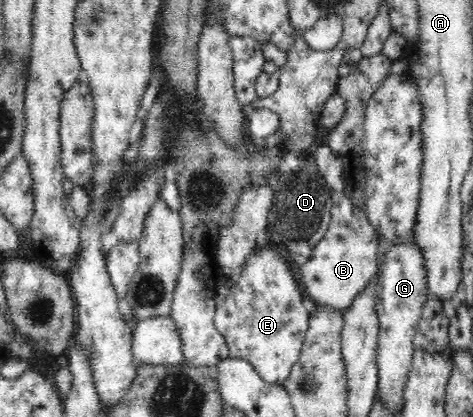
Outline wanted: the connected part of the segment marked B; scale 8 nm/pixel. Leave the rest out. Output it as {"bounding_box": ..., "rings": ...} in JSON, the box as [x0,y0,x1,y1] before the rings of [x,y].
{"bounding_box":[299,190,380,311],"rings":[[[332,190],[331,197],[331,217],[328,231],[325,233],[321,242],[315,247],[312,257],[307,260],[299,269],[301,271],[301,284],[304,285],[305,293],[312,299],[312,304],[321,304],[344,311],[352,304],[354,297],[367,289],[369,281],[375,277],[375,273],[380,271],[378,265],[379,257],[379,233],[371,226],[368,221],[366,211],[361,211],[353,204],[351,198],[343,192],[339,193]]]}

